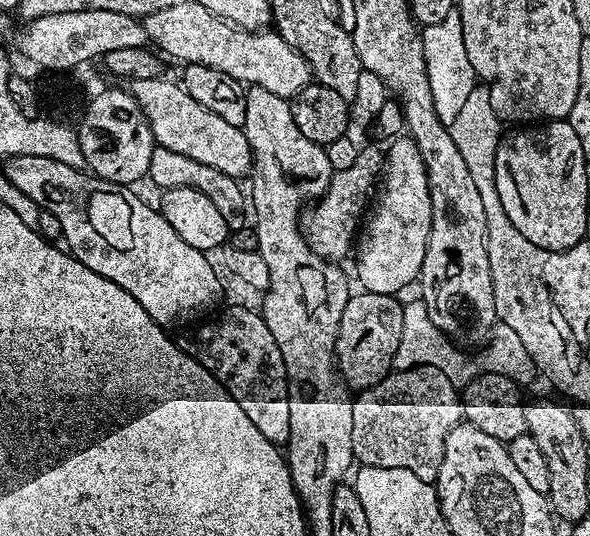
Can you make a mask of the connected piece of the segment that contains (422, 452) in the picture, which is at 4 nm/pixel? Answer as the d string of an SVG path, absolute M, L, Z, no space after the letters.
M434 367L394 370L374 387L364 388L353 399L351 449L363 467L407 469L423 481L433 483L443 461L447 433L462 422L462 396L458 388Z

